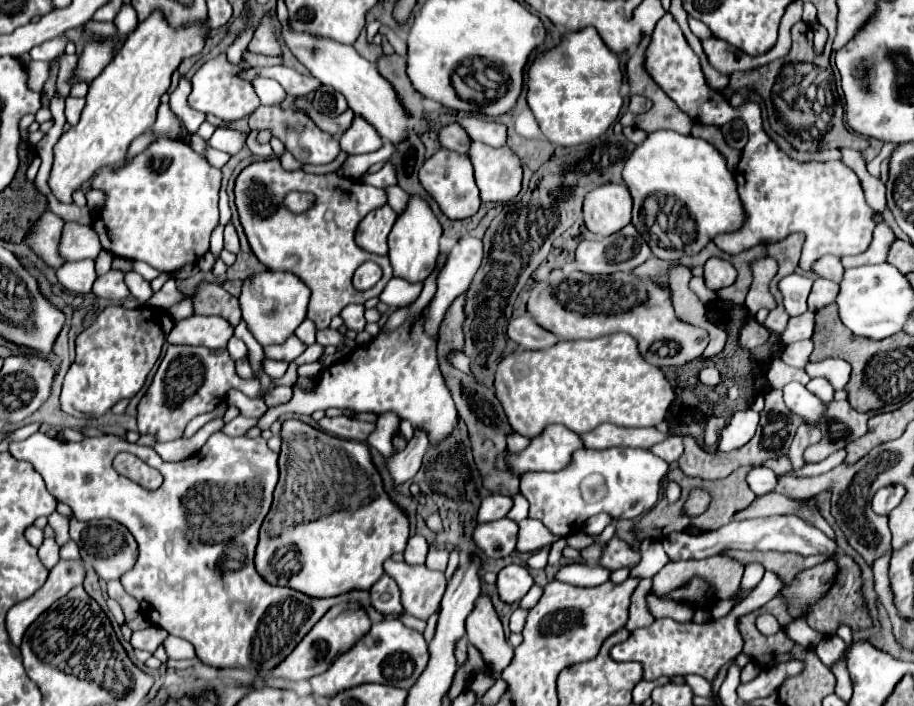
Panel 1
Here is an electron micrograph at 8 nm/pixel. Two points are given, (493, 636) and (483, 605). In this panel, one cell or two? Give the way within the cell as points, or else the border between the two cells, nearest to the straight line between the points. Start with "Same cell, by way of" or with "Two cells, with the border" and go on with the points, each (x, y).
Same cell, by way of (486, 622)

